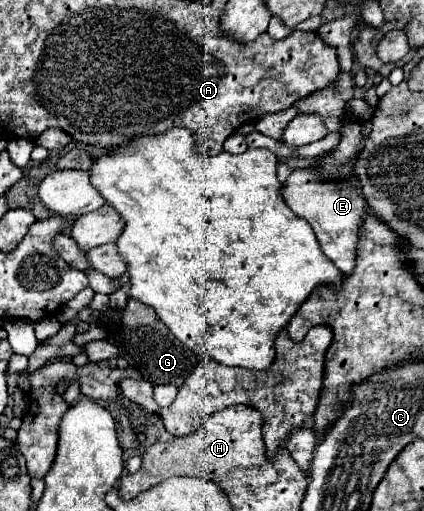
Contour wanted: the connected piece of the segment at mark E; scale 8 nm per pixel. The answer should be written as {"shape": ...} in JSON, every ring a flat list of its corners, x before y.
{"shape":[[296,168,284,182,284,200,294,214,300,218,308,220,320,246,322,252,338,266,342,274,352,274,354,270,354,260,356,260,356,248,360,240,360,226,366,218,366,198,360,194,358,186,352,182,340,182,332,184,326,182,322,176,314,172,314,168]]}

